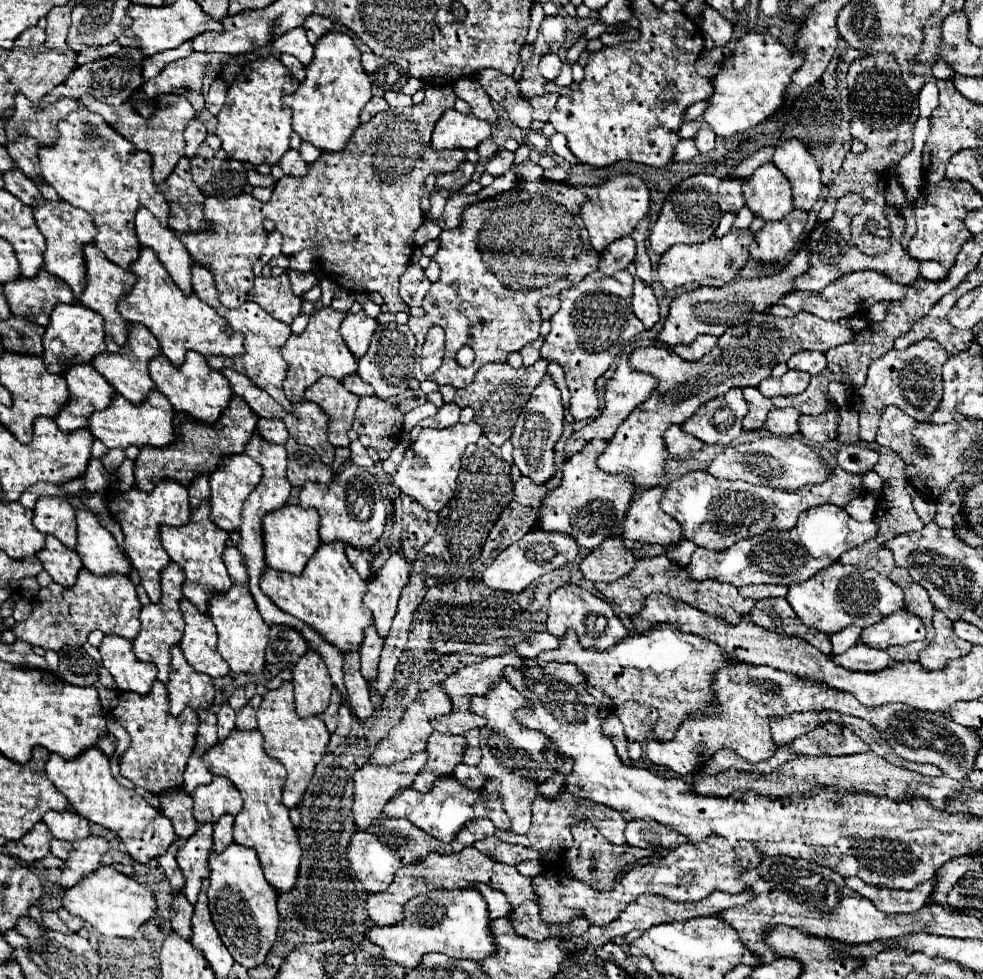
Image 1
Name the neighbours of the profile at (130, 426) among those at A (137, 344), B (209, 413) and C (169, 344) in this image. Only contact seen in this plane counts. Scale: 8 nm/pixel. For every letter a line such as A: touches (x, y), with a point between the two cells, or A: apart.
A: touches (134, 401)
B: touches (166, 397)
C: apart

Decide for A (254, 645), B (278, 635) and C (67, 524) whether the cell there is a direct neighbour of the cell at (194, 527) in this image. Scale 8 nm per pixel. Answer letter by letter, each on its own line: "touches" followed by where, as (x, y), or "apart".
A: touches (229, 578)
B: apart
C: apart

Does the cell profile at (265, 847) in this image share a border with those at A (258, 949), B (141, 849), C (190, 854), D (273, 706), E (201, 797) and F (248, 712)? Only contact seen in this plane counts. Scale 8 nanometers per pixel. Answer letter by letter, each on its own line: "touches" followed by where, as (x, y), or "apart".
A: touches (259, 863)
B: apart
C: apart
D: touches (279, 762)
E: touches (235, 786)
F: touches (245, 730)

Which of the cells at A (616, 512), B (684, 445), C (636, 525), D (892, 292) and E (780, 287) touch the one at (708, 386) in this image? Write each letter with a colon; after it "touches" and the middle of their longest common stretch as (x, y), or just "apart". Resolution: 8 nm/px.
A: touches (610, 472)
B: touches (664, 436)
C: touches (647, 488)
D: touches (809, 312)
E: touches (742, 322)

